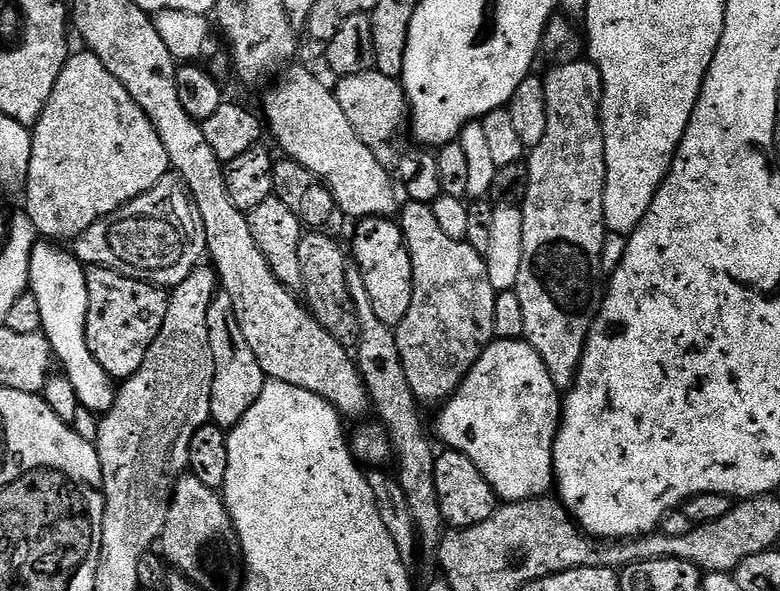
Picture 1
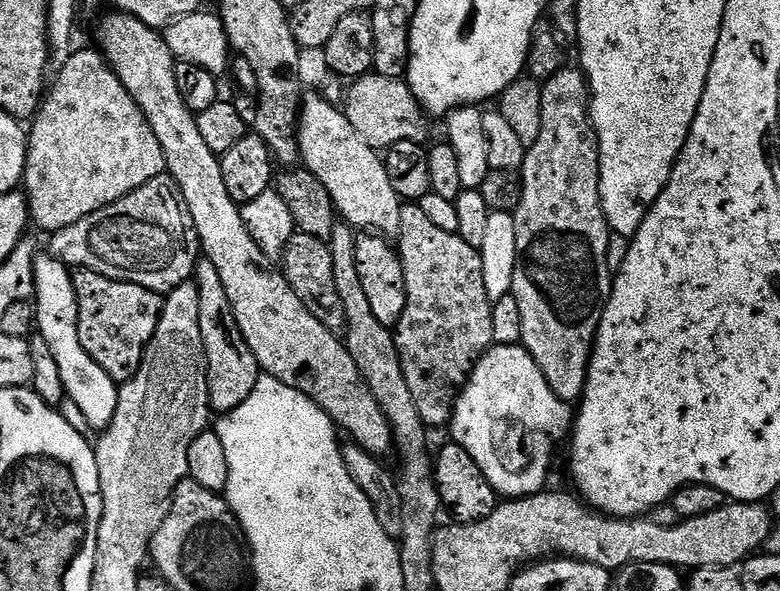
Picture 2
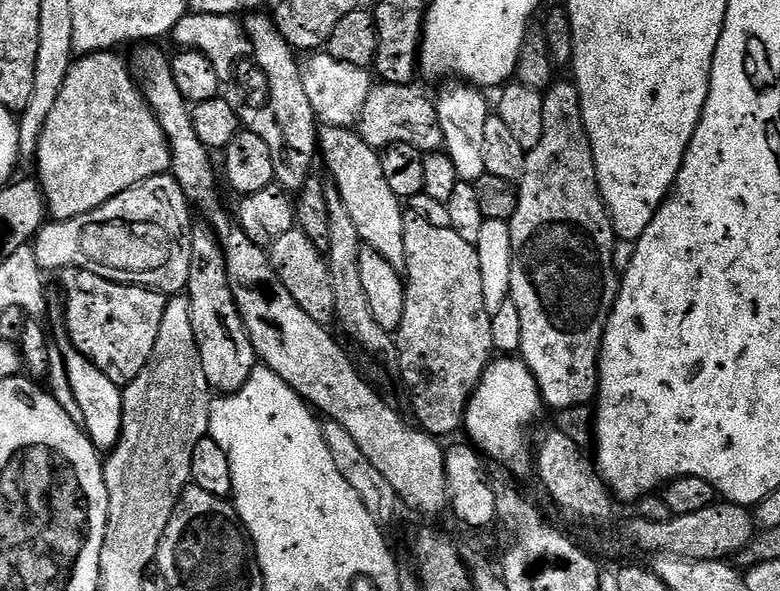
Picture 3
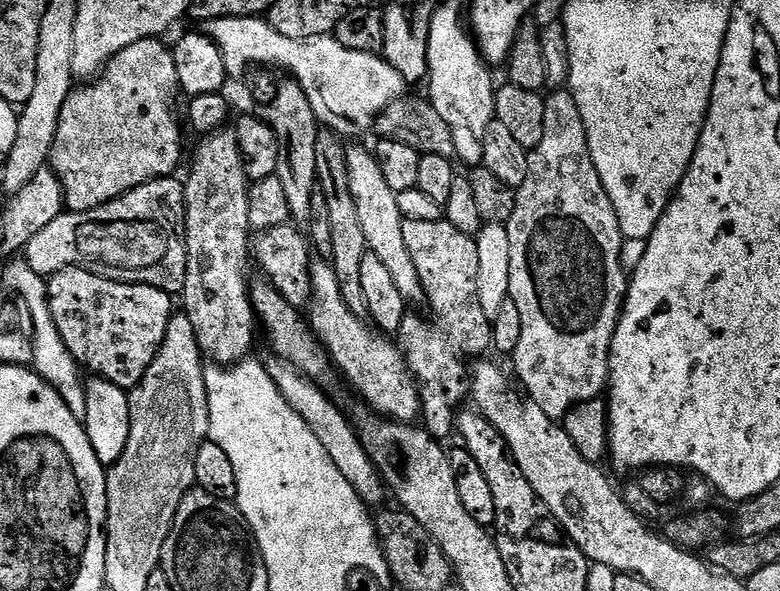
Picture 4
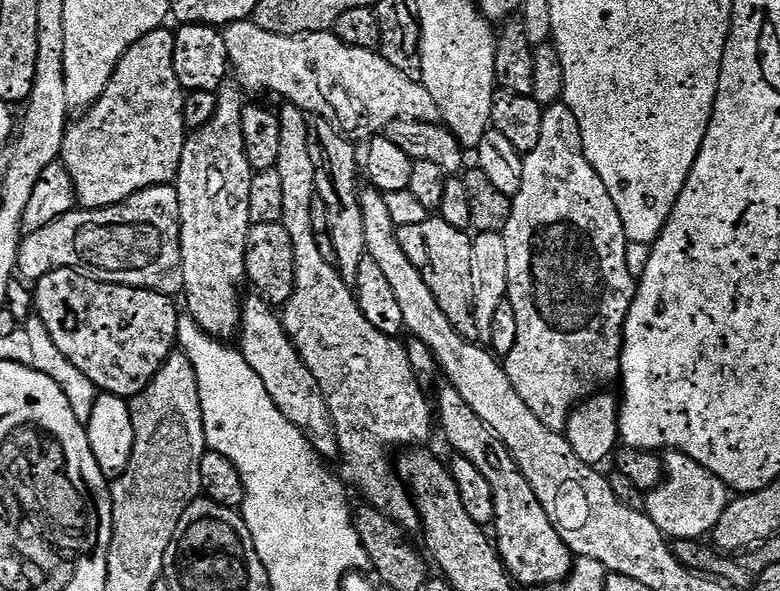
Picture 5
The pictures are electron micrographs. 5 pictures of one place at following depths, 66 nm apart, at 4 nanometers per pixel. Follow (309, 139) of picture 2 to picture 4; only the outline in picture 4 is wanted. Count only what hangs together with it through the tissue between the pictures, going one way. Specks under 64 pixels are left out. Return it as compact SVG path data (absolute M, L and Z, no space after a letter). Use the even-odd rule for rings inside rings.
M349 147L346 153L350 194L354 196L354 207L358 210L358 219L362 221L368 251L371 256L382 261L382 266L386 266L386 274L390 274L398 294L402 294L405 302L409 305L421 303L424 300L422 280L418 278L418 269L410 258L410 250L406 250L406 242L402 242L402 226L405 219L398 210L396 192L390 190L386 178L382 178L381 167L369 149L367 152L364 148Z

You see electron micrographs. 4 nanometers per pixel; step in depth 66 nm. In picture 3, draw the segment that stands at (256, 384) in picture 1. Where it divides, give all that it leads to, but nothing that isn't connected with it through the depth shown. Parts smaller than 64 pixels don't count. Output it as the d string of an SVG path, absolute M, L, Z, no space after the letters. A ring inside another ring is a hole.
M197 227L193 231L192 261L186 295L190 302L194 338L198 342L202 370L208 379L209 389L220 394L238 391L258 366L258 357L228 281L224 251L220 249L220 241L216 239L211 227Z

